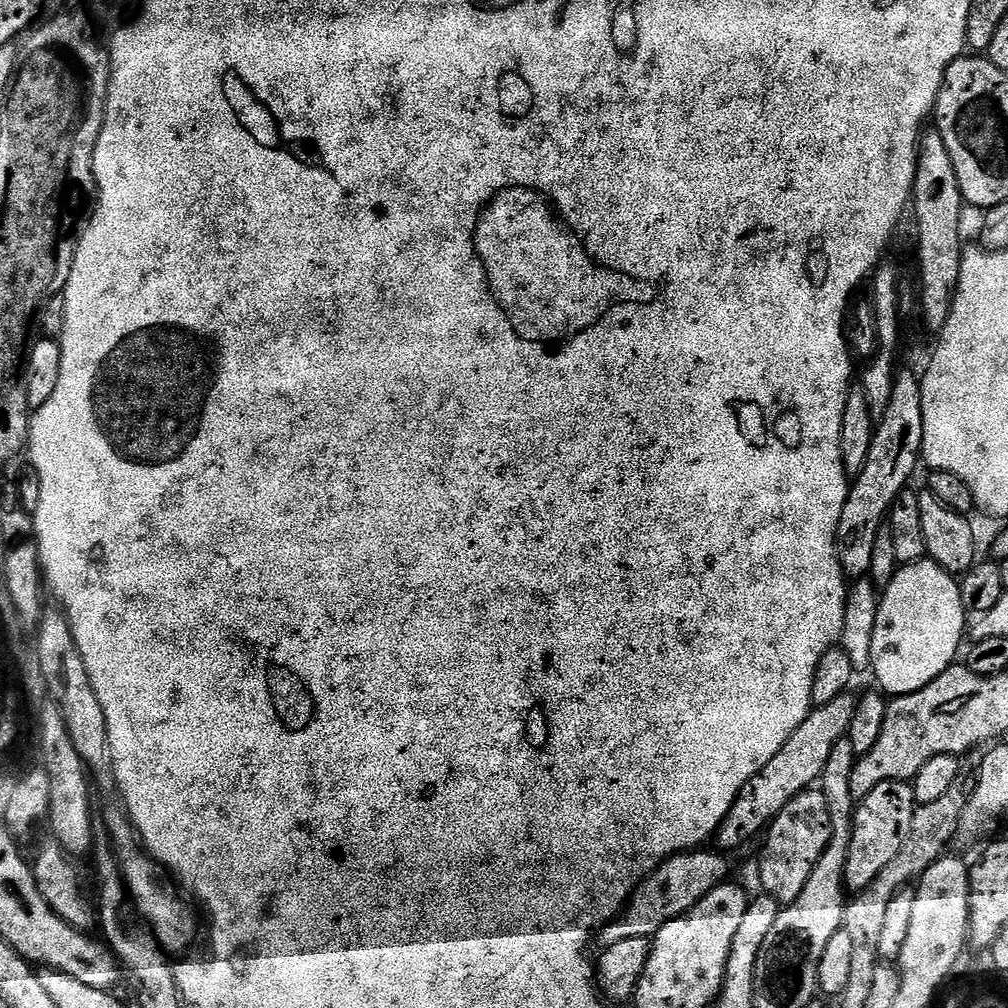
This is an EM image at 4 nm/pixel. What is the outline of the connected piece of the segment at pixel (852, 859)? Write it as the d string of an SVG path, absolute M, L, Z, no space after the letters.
M907 780L882 782L882 786L870 790L870 794L857 803L856 813L852 815L850 854L846 858L844 875L844 887L849 893L866 890L866 886L870 886L870 882L874 882L874 878L878 878L882 869L898 855L898 850L902 850L906 838L910 838L910 825L917 807L914 790Z

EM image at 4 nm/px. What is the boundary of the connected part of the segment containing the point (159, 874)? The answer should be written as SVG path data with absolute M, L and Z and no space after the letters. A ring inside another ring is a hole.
M128 848L124 854L122 852L122 867L124 883L127 885L127 895L133 905L136 903L136 908L140 911L142 918L140 920L151 929L165 953L180 952L183 948L190 947L196 940L196 931L200 928L199 922L196 921L196 912L191 908L193 905L183 895L176 896L177 889L175 887L172 887L173 889L167 888L163 884L166 876L159 863L151 855L143 854L144 856L140 856L141 849L137 848Z

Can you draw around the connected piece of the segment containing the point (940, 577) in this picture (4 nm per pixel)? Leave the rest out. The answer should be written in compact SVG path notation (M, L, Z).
M927 558L918 561L917 564L905 564L900 566L890 584L882 589L882 595L879 597L879 604L877 606L877 622L874 625L871 671L873 673L876 672L876 680L880 683L877 684L879 691L892 698L905 696L906 694L914 694L914 690L922 690L922 686L934 682L934 678L938 678L938 674L942 674L947 668L951 668L954 661L957 659L956 651L960 648L960 639L966 636L966 624L964 628L964 619L966 619L966 613L962 606L960 585L957 577L953 575L953 573L942 570L935 562Z

